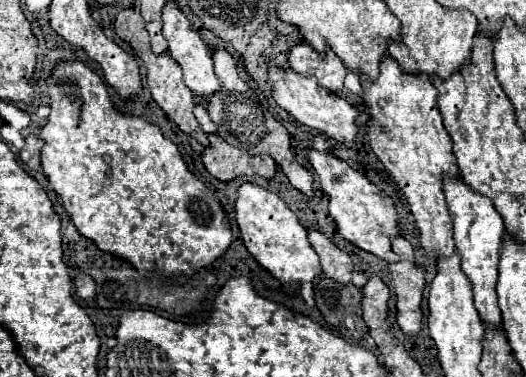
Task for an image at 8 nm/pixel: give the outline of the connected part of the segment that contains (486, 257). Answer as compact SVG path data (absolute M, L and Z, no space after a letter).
M446 175L444 195L448 201L450 213L454 217L454 243L462 255L462 271L472 281L474 303L480 313L480 319L484 325L502 327L502 317L500 317L498 297L496 297L496 281L498 281L498 249L502 243L504 221L502 221L500 213L494 209L492 201L484 195L474 193L462 181L462 177L448 177Z

